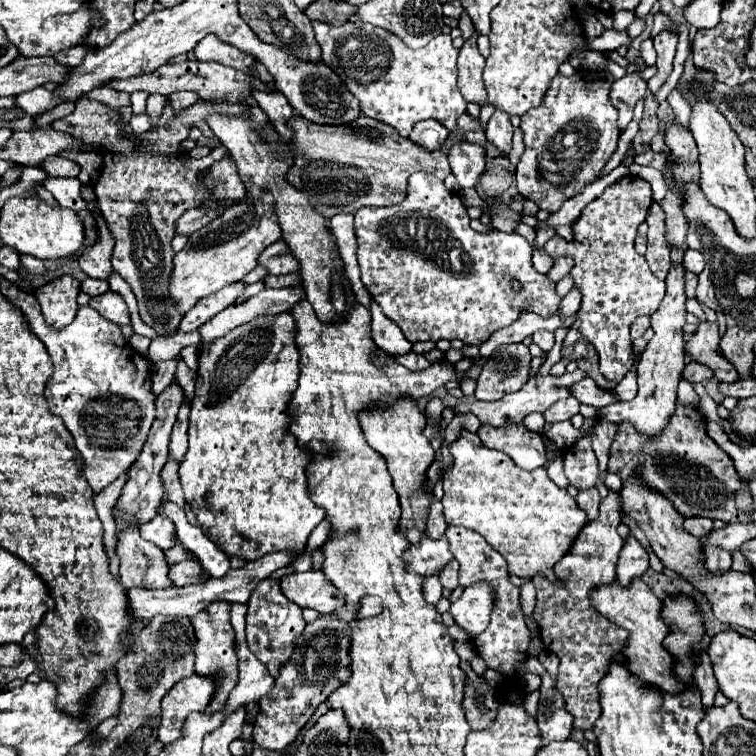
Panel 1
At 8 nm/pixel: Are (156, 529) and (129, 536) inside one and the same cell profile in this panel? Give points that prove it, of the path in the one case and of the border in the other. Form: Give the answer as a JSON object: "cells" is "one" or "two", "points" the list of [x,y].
{"cells":"two","points":[[140,525],[141,536],[145,540],[152,542],[155,546],[158,546],[160,549],[163,549],[165,551]]}

